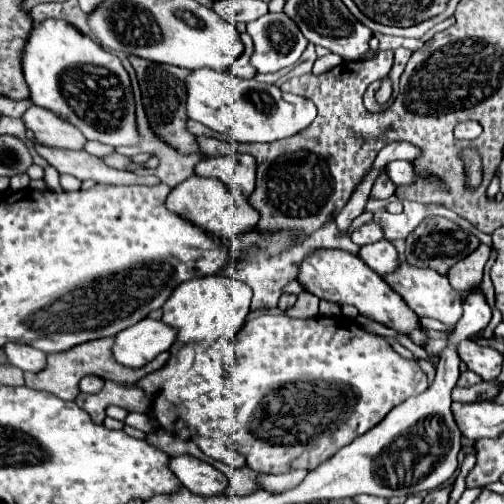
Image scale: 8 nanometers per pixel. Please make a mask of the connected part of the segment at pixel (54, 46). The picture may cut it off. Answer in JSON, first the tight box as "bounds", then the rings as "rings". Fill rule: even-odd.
{"bounds":[23,18,141,148],"rings":[[[49,18],[31,30],[23,52],[23,74],[31,102],[79,128],[87,140],[115,148],[137,146],[141,142],[127,70],[115,54],[103,50],[95,40],[81,36],[67,22]]]}

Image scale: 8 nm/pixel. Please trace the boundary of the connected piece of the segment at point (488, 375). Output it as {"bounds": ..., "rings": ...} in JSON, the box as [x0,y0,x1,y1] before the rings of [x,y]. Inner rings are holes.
{"bounds":[457,340,503,380],"rings":[[[463,340],[457,352],[467,368],[477,372],[483,380],[495,380],[501,374],[503,354],[493,346],[479,346],[473,340]]]}

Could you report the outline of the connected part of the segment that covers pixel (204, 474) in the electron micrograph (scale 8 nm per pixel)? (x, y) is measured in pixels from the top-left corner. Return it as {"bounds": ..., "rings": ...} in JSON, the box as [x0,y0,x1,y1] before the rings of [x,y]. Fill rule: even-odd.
{"bounds":[169,456,229,496],"rings":[[[177,456],[169,462],[181,484],[199,496],[219,496],[227,490],[229,478],[205,460],[193,456]]]}

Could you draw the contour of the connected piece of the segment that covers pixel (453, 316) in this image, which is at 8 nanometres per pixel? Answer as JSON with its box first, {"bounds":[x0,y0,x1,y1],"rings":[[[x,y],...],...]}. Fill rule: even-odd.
{"bounds":[385,262,463,326],"rings":[[[407,262],[399,264],[399,272],[397,274],[389,274],[385,276],[385,282],[397,292],[403,296],[403,300],[407,302],[407,306],[411,310],[417,312],[417,316],[421,318],[435,318],[447,326],[455,326],[457,320],[461,318],[461,312],[463,312],[463,306],[461,306],[461,294],[451,288],[447,276],[441,276],[437,272],[433,272],[431,268],[417,268],[417,266],[411,266]]]}

